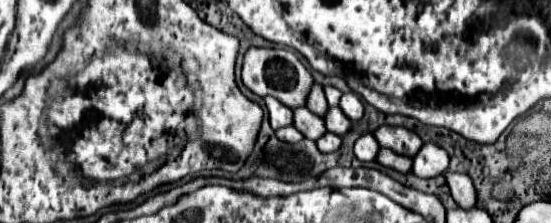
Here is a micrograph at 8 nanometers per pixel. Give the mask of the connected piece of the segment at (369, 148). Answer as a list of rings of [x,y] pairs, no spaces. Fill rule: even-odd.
[[[364,133],[364,135],[360,135],[358,137],[358,141],[354,143],[354,153],[356,153],[356,157],[360,159],[360,161],[374,161],[374,157],[376,157],[376,153],[378,153],[378,141],[374,139],[374,135],[372,133]]]

